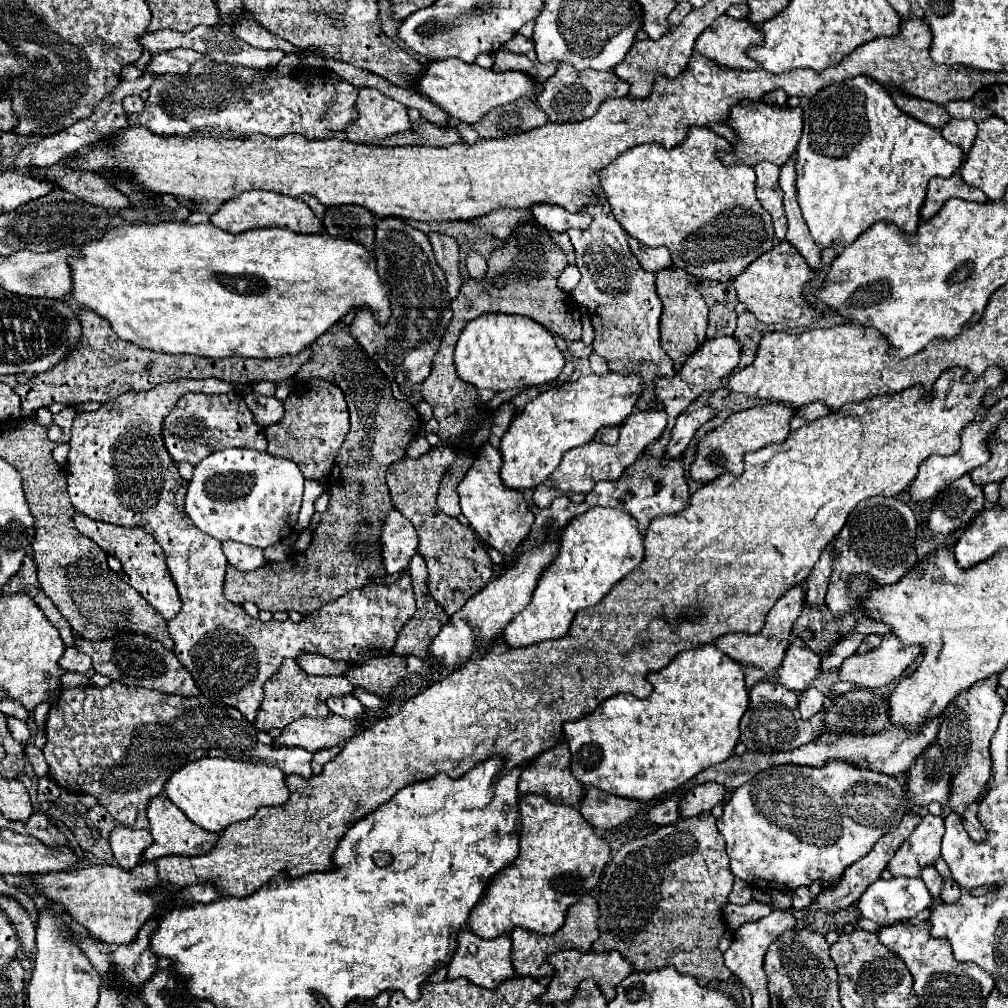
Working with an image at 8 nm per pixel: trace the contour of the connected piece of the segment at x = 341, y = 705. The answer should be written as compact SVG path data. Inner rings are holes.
M345 696L345 698L329 698L327 700L327 706L331 710L331 714L337 714L337 716L343 716L347 720L355 720L355 722L361 722L365 716L365 708L363 704L353 698L353 696Z

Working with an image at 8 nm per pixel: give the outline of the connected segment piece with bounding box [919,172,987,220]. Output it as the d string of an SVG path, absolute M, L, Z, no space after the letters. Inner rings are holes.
M957 172L949 178L933 178L927 188L925 202L919 208L921 220L929 220L931 216L935 216L941 210L941 206L951 198L963 198L963 200L973 200L973 202L987 200L987 196L979 188L965 184Z

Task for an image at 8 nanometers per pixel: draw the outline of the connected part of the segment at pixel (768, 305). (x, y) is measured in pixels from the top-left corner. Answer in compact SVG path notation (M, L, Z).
M787 240L773 246L773 250L759 256L759 260L751 262L741 276L733 280L733 286L737 290L737 298L741 304L747 306L749 312L753 312L761 322L765 324L785 324L789 328L797 326L809 326L811 322L819 320L823 316L823 310L811 306L803 294L809 280L815 278L815 272L809 268L809 264L803 260L803 256L793 248Z

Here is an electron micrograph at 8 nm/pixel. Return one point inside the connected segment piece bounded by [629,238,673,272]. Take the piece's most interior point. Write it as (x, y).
(652, 260)

